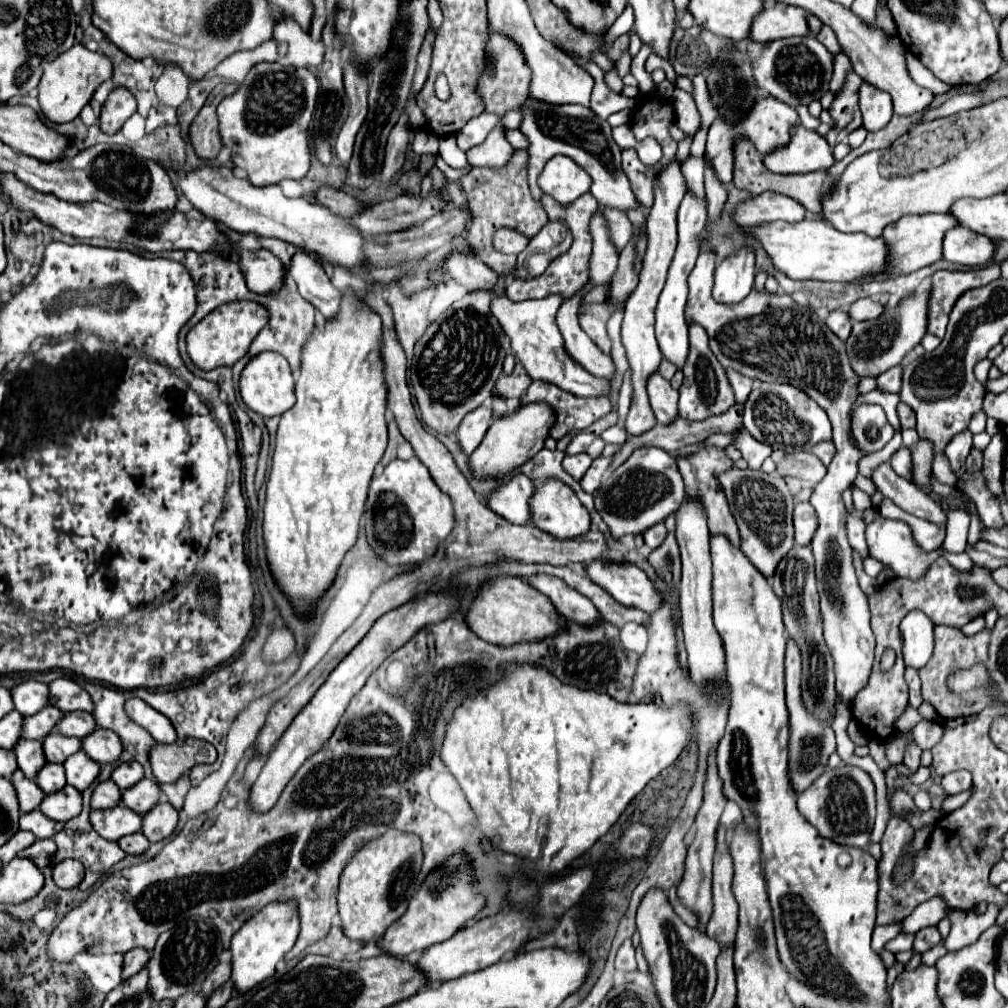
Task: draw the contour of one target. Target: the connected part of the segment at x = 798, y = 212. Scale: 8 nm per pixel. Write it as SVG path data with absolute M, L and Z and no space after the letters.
M778 193L756 195L736 207L736 223L744 227L754 227L754 223L772 223L772 221L802 221L806 209L794 199Z

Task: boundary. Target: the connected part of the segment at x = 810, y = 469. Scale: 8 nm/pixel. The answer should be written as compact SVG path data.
M772 451L770 457L776 463L776 473L784 479L788 478L785 481L790 489L814 489L826 475L826 467L822 465L822 461L808 451Z

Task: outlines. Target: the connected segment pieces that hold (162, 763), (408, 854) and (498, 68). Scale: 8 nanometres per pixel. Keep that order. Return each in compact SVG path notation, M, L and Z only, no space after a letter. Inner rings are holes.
M186 737L182 745L156 743L156 747L150 749L148 759L158 783L174 783L180 775L190 771L196 763L214 763L216 749L202 739Z
M388 831L380 839L368 841L348 863L340 877L338 909L344 935L352 941L378 941L384 931L400 919L412 895L412 881L422 865L420 839L404 831Z
M488 27L488 43L484 47L484 69L476 83L476 91L484 101L484 111L504 117L508 111L520 109L524 105L524 101L528 99L528 89L530 67L526 67L526 61L522 59L522 49L512 39L506 39L506 35L498 35ZM490 57L496 59L496 63L488 63Z

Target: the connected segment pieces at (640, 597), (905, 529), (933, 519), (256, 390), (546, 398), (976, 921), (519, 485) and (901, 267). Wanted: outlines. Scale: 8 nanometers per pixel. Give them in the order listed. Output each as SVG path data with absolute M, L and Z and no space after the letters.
M592 561L588 565L588 579L606 589L618 603L644 613L654 613L664 603L662 591L634 563Z
M878 517L876 525L866 527L870 555L884 565L890 565L898 577L918 579L930 563L938 559L938 551L924 553L916 547L912 531L904 521Z
M878 466L871 480L878 487L878 491L890 501L894 501L902 511L926 519L934 525L944 525L946 515L940 509L940 505L936 505L932 497L918 491L914 483L898 476L891 466Z
M262 351L254 355L240 375L240 397L248 409L256 411L262 417L274 417L288 411L294 405L296 397L294 397L294 377L286 357L276 351Z
M532 381L532 385L526 389L526 393L520 399L520 405L528 403L548 403L554 411L554 425L550 427L550 437L560 439L568 431L574 429L586 429L596 419L604 417L610 409L608 397L576 397L568 391L562 391L556 385L550 385L546 381Z
M988 907L984 915L976 915L974 911L950 911L948 919L952 923L950 935L942 941L944 947L952 951L960 951L966 945L972 945L988 927L994 925L998 917L998 907Z
M516 475L492 493L488 505L510 523L530 523L530 499L534 497L534 491L536 485L526 475Z
M950 213L946 215L904 215L898 219L898 223L890 223L890 227L884 229L884 241L886 247L890 247L890 277L894 275L906 275L916 269L922 269L926 265L932 265L942 259L942 239L944 233L950 227L956 227L954 217Z

